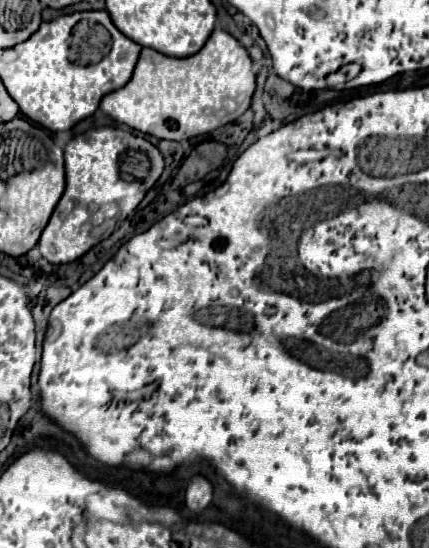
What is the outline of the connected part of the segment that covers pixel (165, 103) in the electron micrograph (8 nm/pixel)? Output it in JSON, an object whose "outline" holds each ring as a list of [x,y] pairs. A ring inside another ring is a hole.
{"outline":[[[213,30],[205,46],[187,58],[171,58],[153,48],[143,48],[139,62],[135,66],[133,78],[119,90],[109,92],[101,100],[101,110],[119,124],[127,124],[133,130],[155,136],[159,140],[185,140],[217,130],[233,120],[237,120],[251,104],[255,90],[255,72],[249,52],[225,30]]]}

